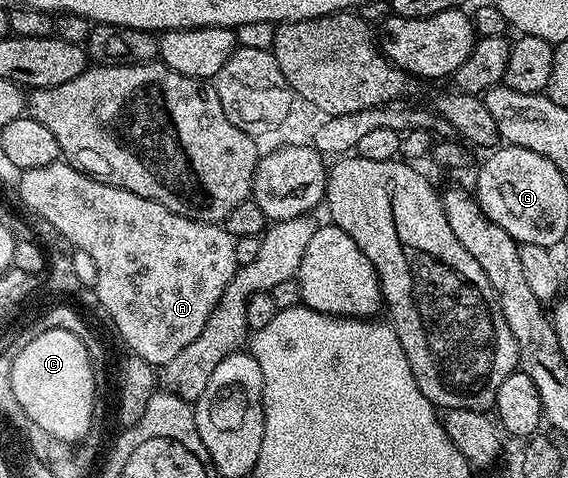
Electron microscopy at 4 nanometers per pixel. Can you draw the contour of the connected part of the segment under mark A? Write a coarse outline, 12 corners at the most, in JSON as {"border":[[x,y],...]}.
{"border":[[63,160],[20,201],[86,251],[135,356],[190,347],[238,268],[191,221]]}

